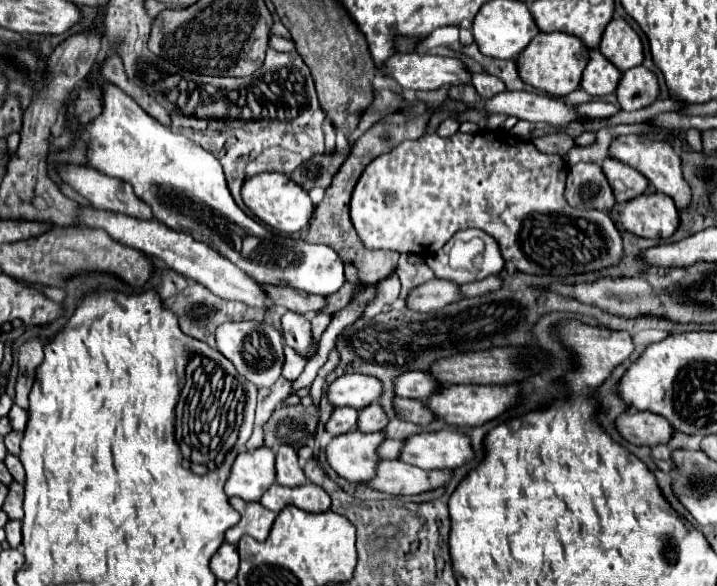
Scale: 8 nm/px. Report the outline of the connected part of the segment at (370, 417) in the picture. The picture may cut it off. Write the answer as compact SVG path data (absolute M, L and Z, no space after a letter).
M376 401L366 405L362 411L358 411L358 429L362 433L382 431L386 427L386 423L388 423L388 417Z

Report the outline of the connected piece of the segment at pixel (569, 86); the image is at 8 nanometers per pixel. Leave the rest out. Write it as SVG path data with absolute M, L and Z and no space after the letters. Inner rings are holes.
M540 33L538 39L532 39L530 47L518 55L518 75L524 83L540 89L548 95L562 97L572 93L582 79L582 71L590 59L590 49L574 35L568 33Z

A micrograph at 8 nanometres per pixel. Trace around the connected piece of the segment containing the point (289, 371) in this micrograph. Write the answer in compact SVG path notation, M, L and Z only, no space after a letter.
M284 347L284 353L286 353L286 361L284 361L282 377L298 379L306 367L306 359L298 359L298 355L294 355L294 351L290 351L290 347Z

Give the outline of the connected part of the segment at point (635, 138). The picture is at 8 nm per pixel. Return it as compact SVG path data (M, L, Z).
M620 135L620 137L614 139L614 143L610 143L608 157L612 157L612 159L616 157L618 161L622 161L622 163L634 167L636 171L640 171L656 187L658 193L664 193L664 195L672 197L678 209L682 209L690 203L690 187L682 179L680 157L674 153L674 149L668 143L652 141L652 139L646 139L644 135Z

